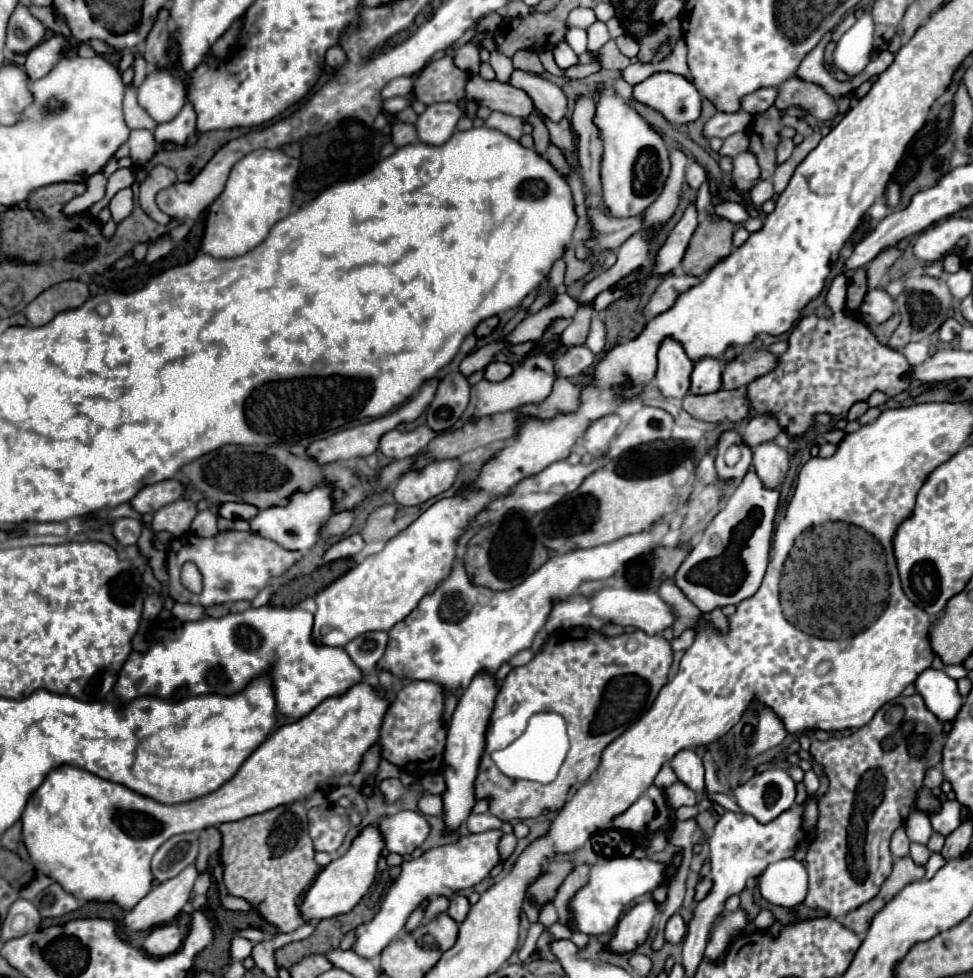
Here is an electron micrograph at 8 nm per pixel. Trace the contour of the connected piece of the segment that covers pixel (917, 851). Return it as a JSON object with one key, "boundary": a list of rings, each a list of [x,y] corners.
{"boundary":[[[911,843],[911,851],[909,851],[909,855],[911,855],[911,859],[913,859],[915,863],[925,865],[927,859],[929,859],[929,849],[927,849],[925,845],[921,845],[921,843]]]}

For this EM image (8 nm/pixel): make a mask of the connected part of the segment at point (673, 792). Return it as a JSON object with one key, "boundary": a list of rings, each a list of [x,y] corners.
{"boundary":[[[677,781],[673,783],[669,789],[665,789],[665,797],[667,797],[667,803],[671,805],[671,809],[679,809],[683,805],[689,805],[693,807],[697,803],[697,795],[695,791],[691,791],[685,783]]]}

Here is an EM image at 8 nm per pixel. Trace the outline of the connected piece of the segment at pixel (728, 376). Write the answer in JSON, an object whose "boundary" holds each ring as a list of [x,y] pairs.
{"boundary":[[[745,347],[735,359],[725,363],[723,367],[723,389],[737,389],[753,379],[769,373],[777,365],[777,357],[771,355],[767,349],[751,351]]]}

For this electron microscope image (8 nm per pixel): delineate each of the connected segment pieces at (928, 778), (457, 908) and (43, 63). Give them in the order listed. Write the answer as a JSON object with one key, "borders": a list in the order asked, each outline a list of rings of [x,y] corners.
{"borders":[[[[933,767],[933,769],[929,769],[929,771],[925,773],[925,781],[923,781],[923,785],[925,785],[927,789],[939,787],[941,783],[943,783],[943,773],[941,773],[941,767]]],[[[453,895],[447,913],[449,913],[449,917],[453,917],[453,921],[461,923],[461,921],[467,917],[467,913],[469,913],[469,901],[467,901],[467,897],[463,897],[463,895]]],[[[55,35],[49,41],[31,49],[27,53],[27,59],[25,59],[25,65],[23,65],[23,71],[29,77],[29,81],[37,81],[43,75],[47,75],[49,69],[59,61],[59,55],[61,55],[63,49],[67,49],[63,35]]]]}

